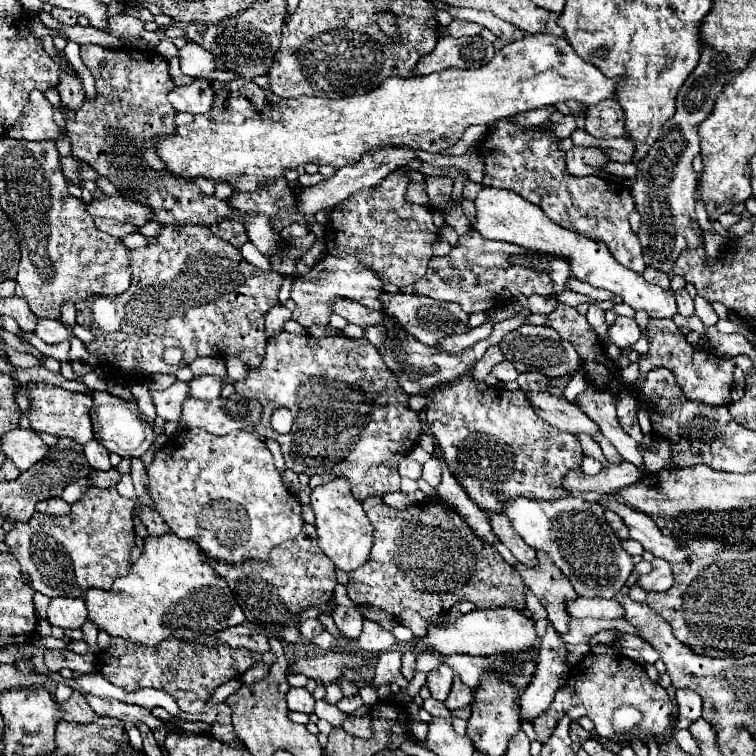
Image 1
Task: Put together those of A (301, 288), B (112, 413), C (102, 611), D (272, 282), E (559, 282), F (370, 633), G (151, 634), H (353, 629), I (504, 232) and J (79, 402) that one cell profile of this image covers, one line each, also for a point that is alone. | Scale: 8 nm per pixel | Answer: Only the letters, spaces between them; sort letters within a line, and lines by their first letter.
A
B
C G
D
E
F
H
I
J

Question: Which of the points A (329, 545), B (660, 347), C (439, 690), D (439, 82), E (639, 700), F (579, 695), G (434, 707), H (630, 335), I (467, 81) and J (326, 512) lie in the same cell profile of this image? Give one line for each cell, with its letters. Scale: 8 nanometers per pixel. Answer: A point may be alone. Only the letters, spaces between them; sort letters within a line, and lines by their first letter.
A J
B
C
D I
E F
G
H

